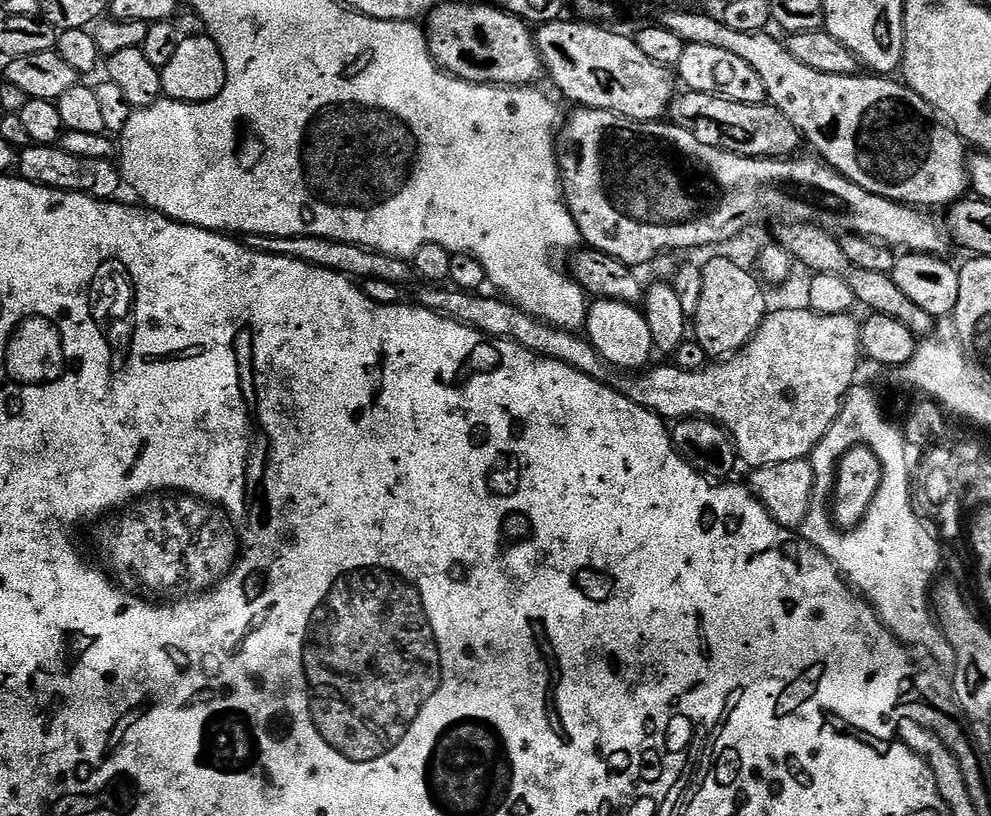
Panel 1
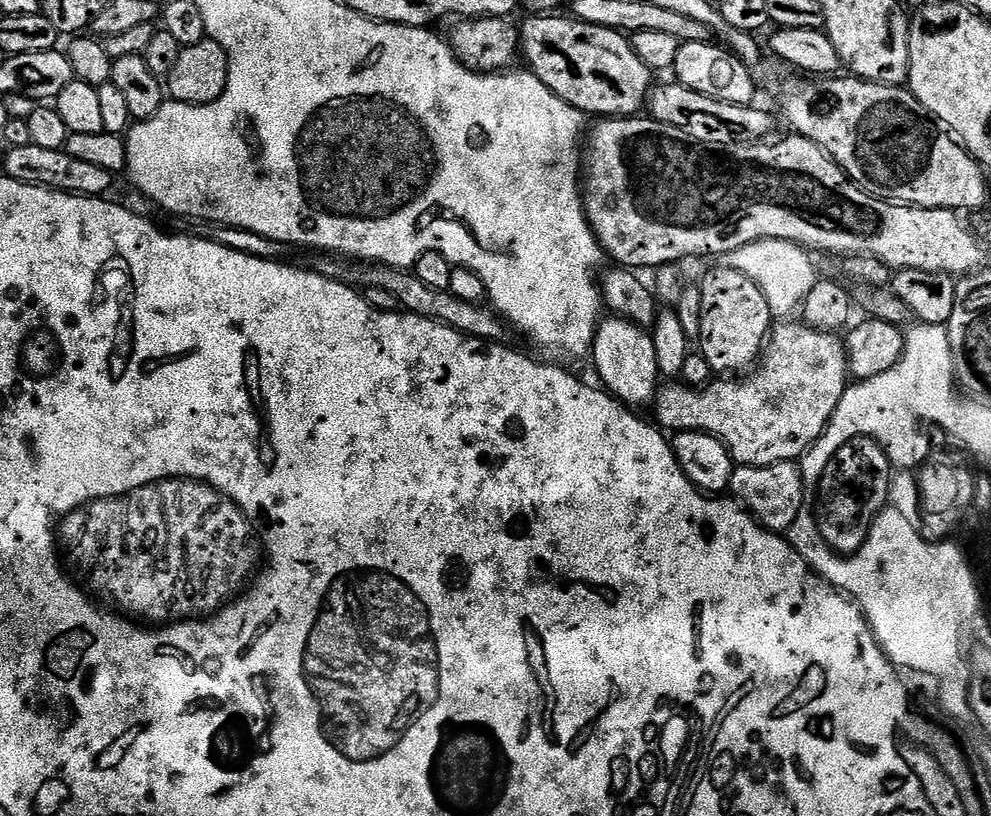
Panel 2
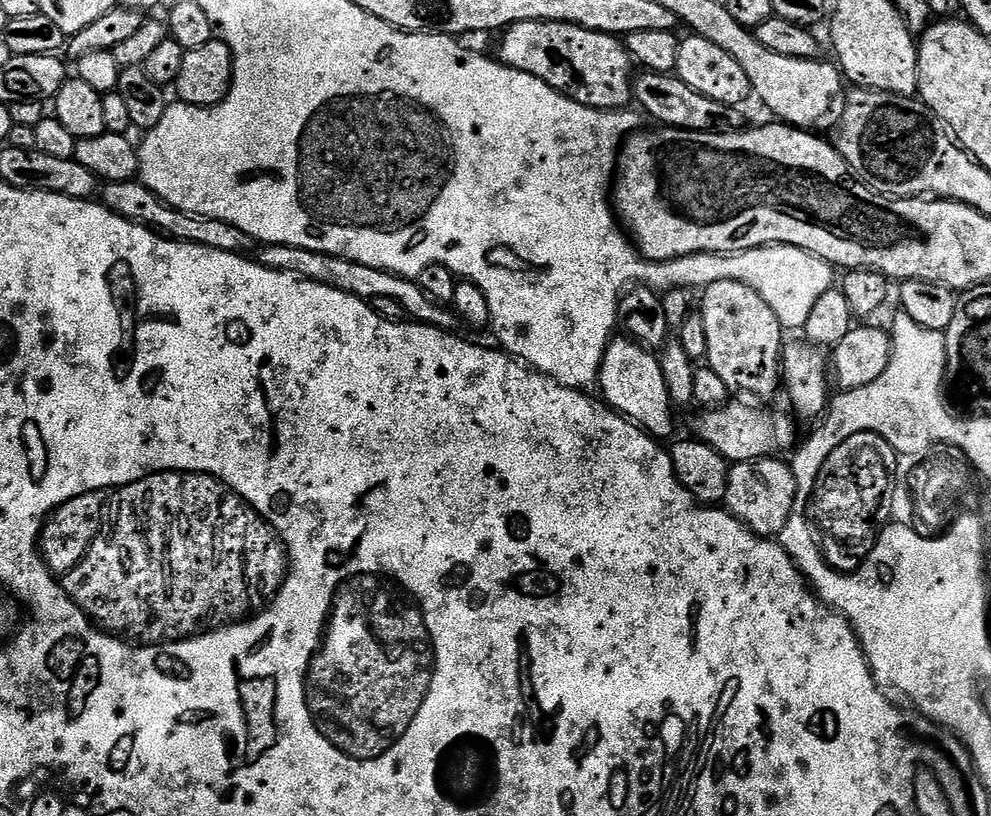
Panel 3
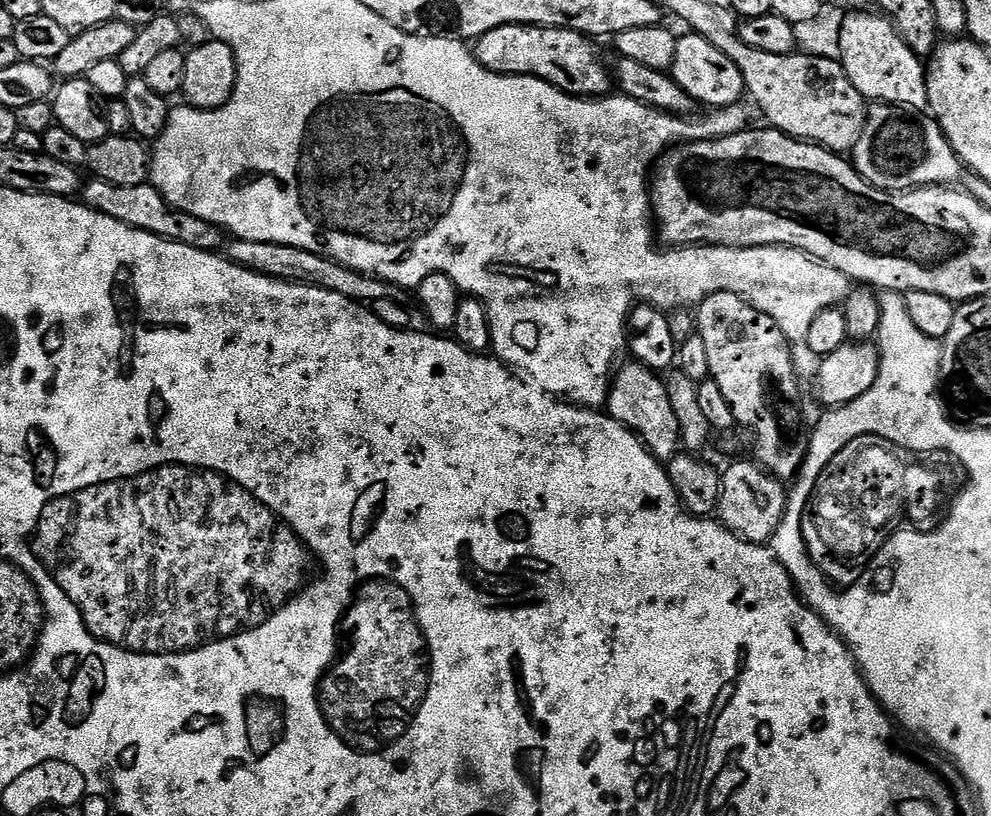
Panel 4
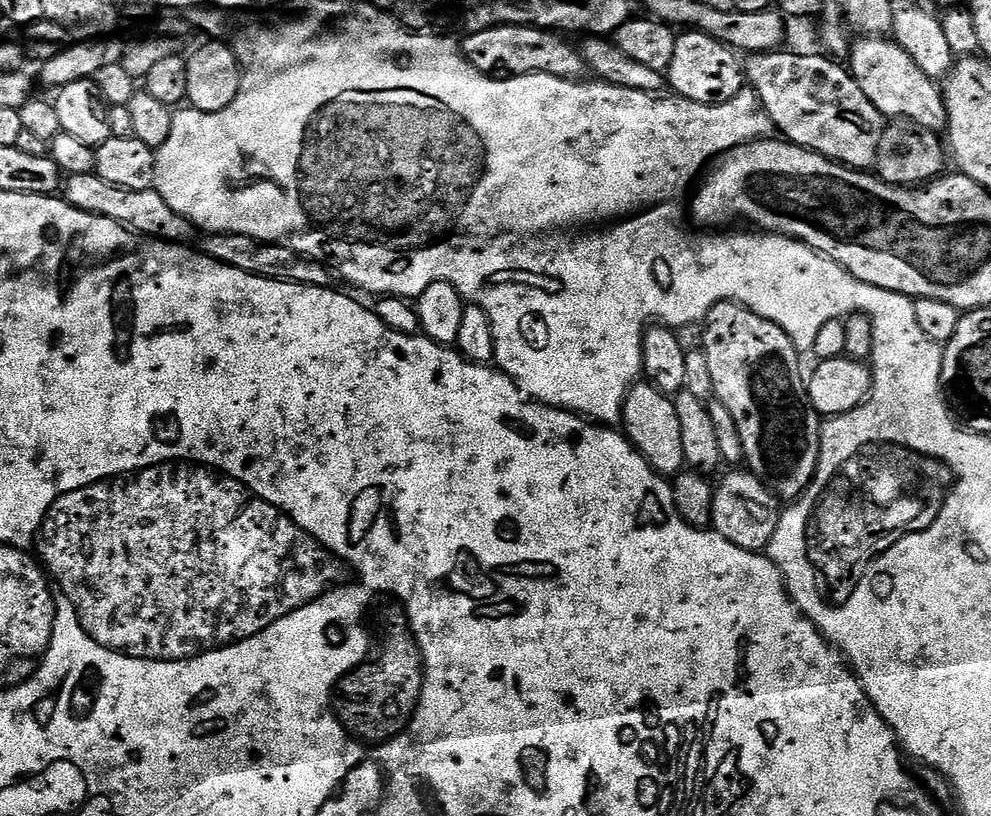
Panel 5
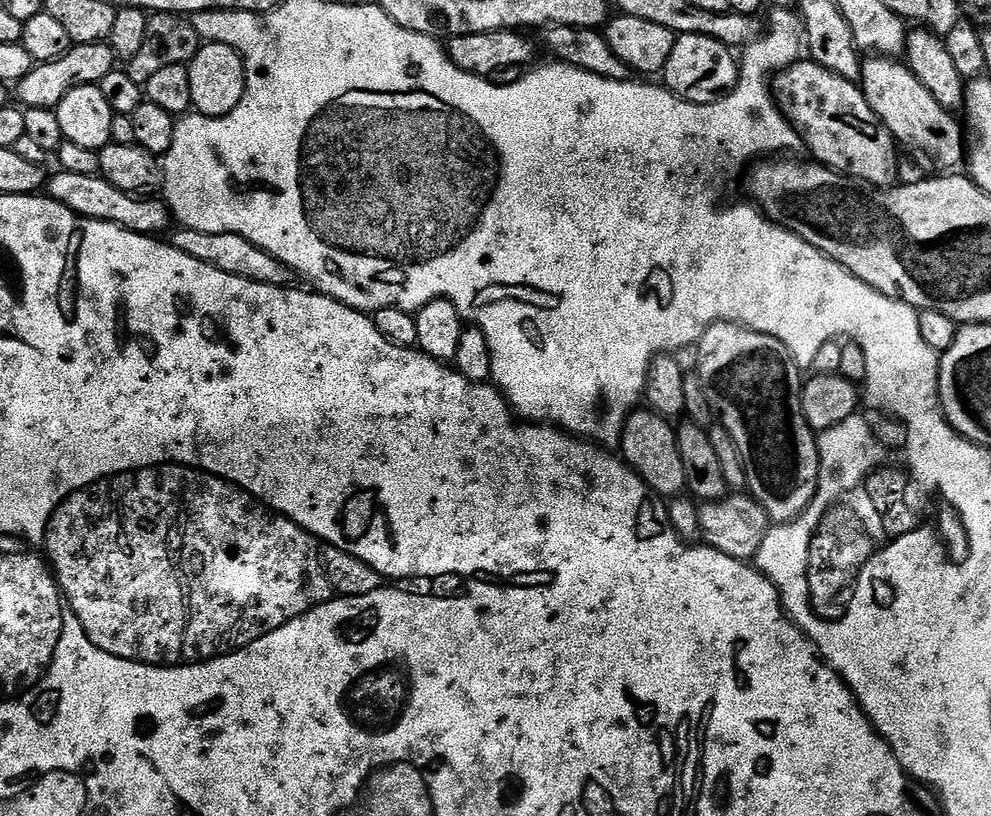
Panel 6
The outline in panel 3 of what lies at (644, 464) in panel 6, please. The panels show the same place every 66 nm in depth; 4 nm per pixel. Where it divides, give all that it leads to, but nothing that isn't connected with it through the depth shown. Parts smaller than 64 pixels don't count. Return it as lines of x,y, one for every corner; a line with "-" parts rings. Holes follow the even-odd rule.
617,335
608,343
608,349
602,358
599,388
603,403
609,408
644,429
649,436
654,436
661,442
667,441
667,436
672,432
674,405
666,390
666,378
662,378
660,357
655,351
643,348
627,335

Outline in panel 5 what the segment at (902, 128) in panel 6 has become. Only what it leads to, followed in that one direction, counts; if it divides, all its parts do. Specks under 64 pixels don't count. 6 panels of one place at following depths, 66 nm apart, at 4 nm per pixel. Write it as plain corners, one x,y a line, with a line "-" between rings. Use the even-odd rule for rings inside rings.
864,34
856,39
851,41
846,64
858,86
862,86
862,94
874,102
885,118
911,122
925,132
943,133
948,126
948,111
937,81
926,78
914,58
899,48
895,40
875,34

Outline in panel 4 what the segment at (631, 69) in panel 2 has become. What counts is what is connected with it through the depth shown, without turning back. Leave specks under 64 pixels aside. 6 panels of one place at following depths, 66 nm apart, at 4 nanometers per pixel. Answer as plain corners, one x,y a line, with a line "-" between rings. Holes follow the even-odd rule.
507,24
482,34
474,44
476,61
499,76
536,76
572,96
599,98
613,91
614,76
604,65
593,37
569,28
539,28
537,24

